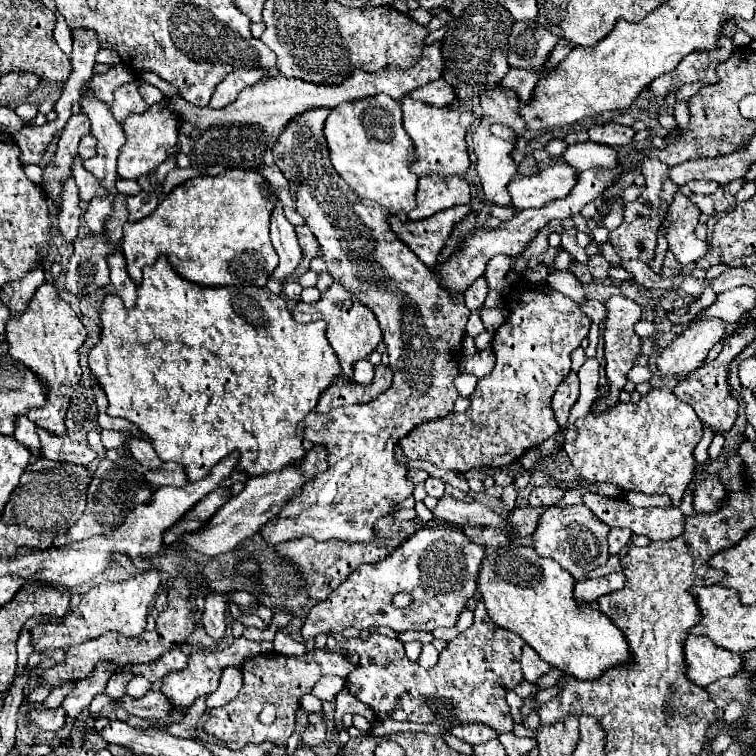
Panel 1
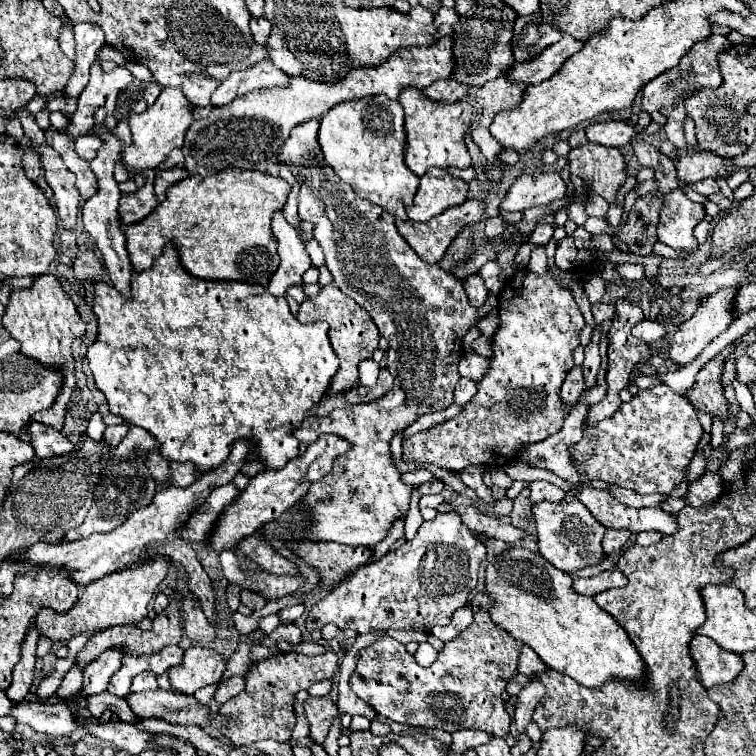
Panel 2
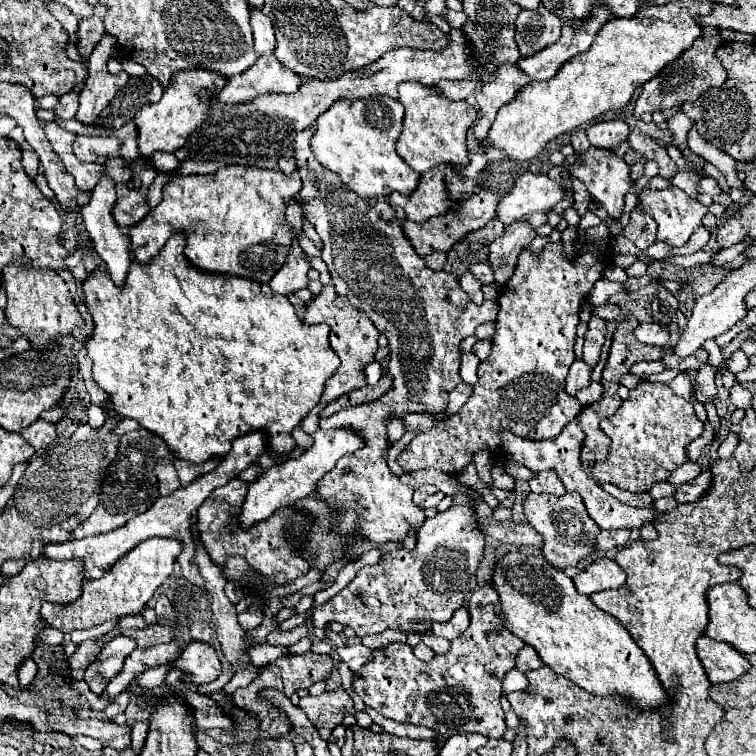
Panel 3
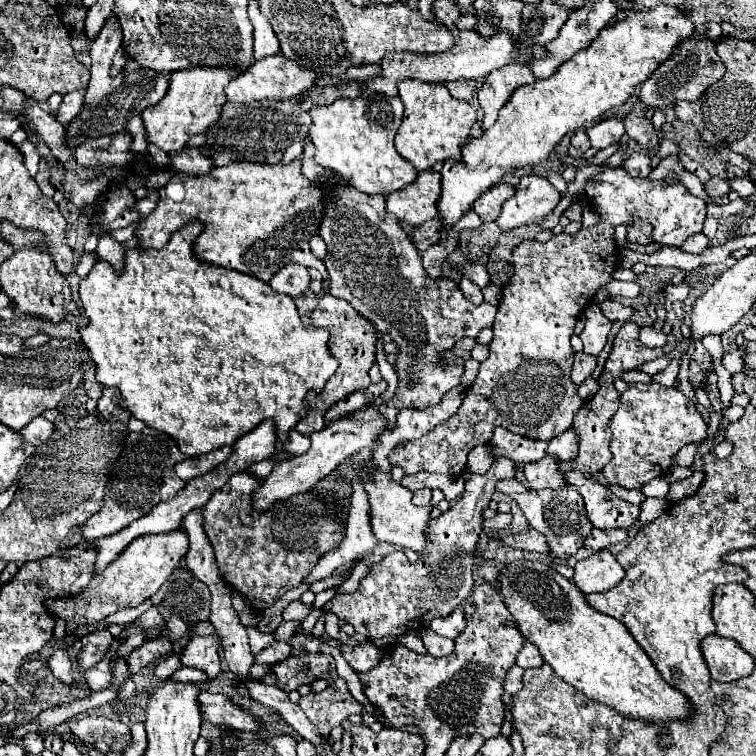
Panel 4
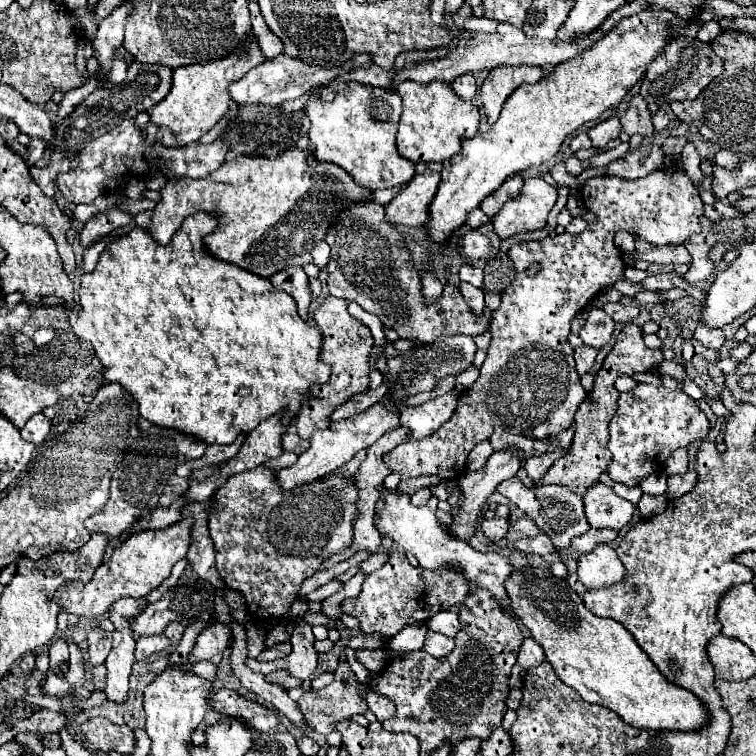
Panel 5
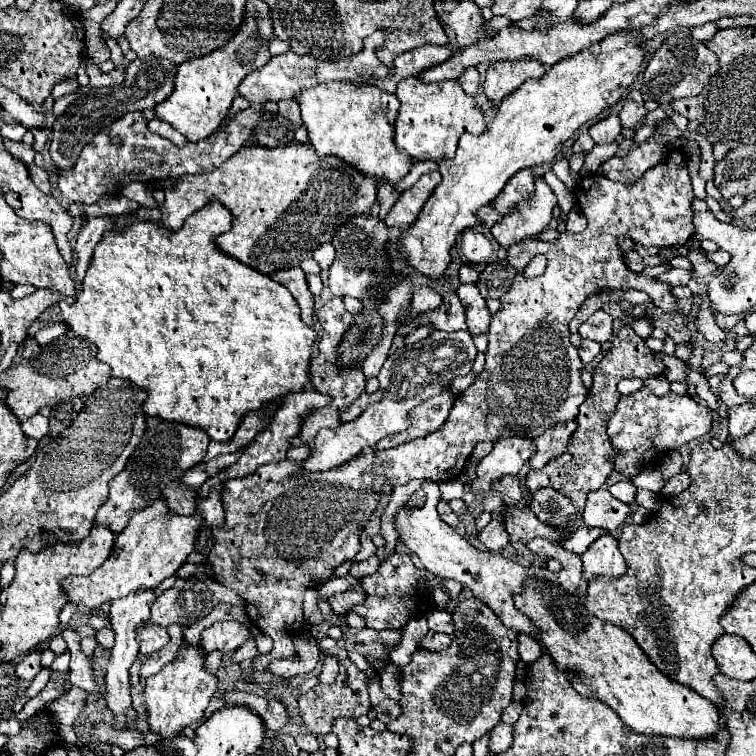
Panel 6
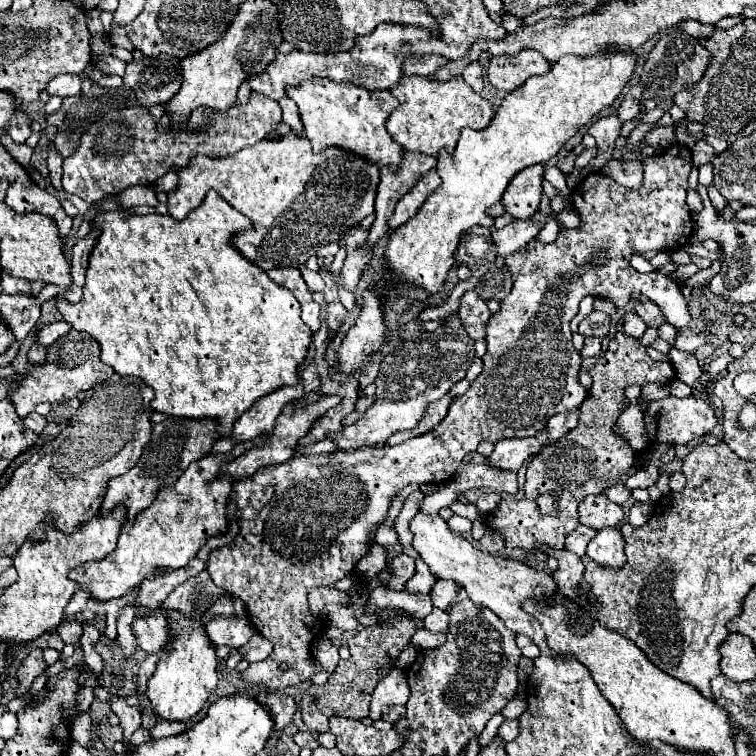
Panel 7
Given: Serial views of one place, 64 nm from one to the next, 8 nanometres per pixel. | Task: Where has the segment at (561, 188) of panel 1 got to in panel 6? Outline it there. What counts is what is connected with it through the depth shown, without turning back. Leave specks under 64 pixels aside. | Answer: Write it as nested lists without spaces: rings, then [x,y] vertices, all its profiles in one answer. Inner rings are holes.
[[[536,178],[532,196],[518,202],[516,210],[502,216],[490,228],[490,232],[500,246],[508,248],[524,238],[540,234],[550,222],[554,206],[556,206],[556,194],[550,190],[544,178]]]

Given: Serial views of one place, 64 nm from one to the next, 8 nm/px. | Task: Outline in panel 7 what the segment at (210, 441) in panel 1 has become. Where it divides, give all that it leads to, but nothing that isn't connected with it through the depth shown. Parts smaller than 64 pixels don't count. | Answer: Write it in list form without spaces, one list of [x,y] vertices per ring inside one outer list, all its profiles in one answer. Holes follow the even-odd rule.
[[[210,190],[206,200],[202,202],[202,206],[192,210],[182,222],[176,222],[174,218],[160,216],[160,214],[128,216],[126,210],[120,210],[120,212],[98,214],[92,224],[98,226],[102,230],[102,234],[98,236],[98,242],[90,254],[86,284],[84,284],[84,296],[78,304],[70,304],[64,298],[56,298],[56,306],[62,314],[62,318],[74,330],[86,332],[86,334],[94,336],[94,340],[98,340],[100,350],[102,350],[100,360],[104,364],[110,364],[114,368],[114,372],[118,372],[118,374],[130,374],[130,376],[140,378],[142,382],[146,382],[154,390],[154,400],[150,402],[154,412],[162,412],[162,414],[176,416],[176,418],[190,418],[190,420],[210,418],[210,420],[218,422],[216,430],[218,430],[218,436],[222,438],[222,436],[230,434],[238,416],[242,412],[246,412],[258,398],[262,398],[262,394],[272,394],[274,390],[278,390],[282,386],[296,386],[298,384],[298,380],[300,380],[298,378],[298,366],[302,366],[302,362],[308,354],[308,348],[312,344],[312,332],[300,320],[298,300],[286,290],[286,286],[278,286],[274,280],[268,278],[268,274],[264,270],[254,266],[250,260],[246,260],[240,252],[236,252],[230,246],[232,234],[242,230],[242,228],[250,228],[250,220],[246,216],[242,216],[238,210],[232,210],[232,206],[228,206],[224,202],[224,198],[214,194],[214,190]]]

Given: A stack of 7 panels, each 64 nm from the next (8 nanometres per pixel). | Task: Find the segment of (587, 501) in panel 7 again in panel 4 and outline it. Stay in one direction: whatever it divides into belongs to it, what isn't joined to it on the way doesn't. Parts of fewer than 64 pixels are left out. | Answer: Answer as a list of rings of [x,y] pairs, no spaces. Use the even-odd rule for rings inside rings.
[[[566,472],[566,484],[574,486],[586,504],[586,512],[594,528],[630,528],[640,516],[640,506],[616,498],[608,486],[602,486],[590,476],[580,472]]]

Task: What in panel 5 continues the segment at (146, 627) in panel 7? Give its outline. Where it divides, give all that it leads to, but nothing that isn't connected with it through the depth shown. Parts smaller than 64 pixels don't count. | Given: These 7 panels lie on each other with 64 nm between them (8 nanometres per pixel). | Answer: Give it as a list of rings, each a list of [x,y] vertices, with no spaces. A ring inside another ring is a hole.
[[[164,634],[158,636],[142,636],[136,642],[136,650],[134,650],[134,658],[136,660],[148,660],[164,650],[170,648],[170,640]]]

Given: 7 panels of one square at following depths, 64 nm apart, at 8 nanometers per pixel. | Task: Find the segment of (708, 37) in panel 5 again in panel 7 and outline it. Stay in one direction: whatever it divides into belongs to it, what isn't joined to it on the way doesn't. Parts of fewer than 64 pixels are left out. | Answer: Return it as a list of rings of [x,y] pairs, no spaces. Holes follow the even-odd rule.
[[[684,22],[682,30],[692,38],[708,38],[714,32],[714,24],[700,24],[700,22]]]

